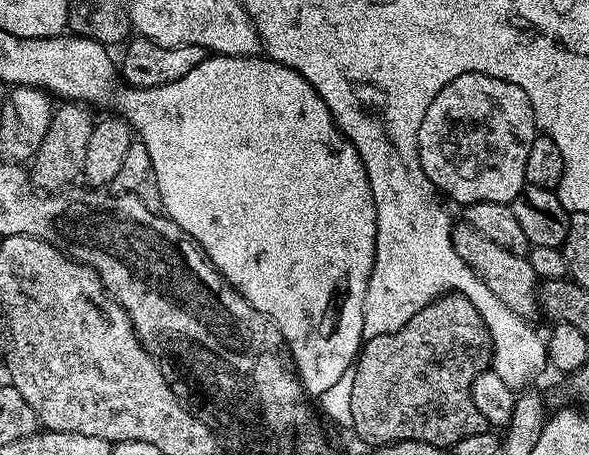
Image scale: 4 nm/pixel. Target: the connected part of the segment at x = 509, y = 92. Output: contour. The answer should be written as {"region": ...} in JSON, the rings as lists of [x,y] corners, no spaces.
{"region":[[[463,73],[453,79],[429,103],[425,119],[417,135],[421,167],[444,198],[452,197],[459,207],[478,201],[510,205],[527,184],[525,163],[529,147],[537,136],[537,126],[529,95],[519,85],[509,83],[506,77],[490,77],[484,73]]]}

